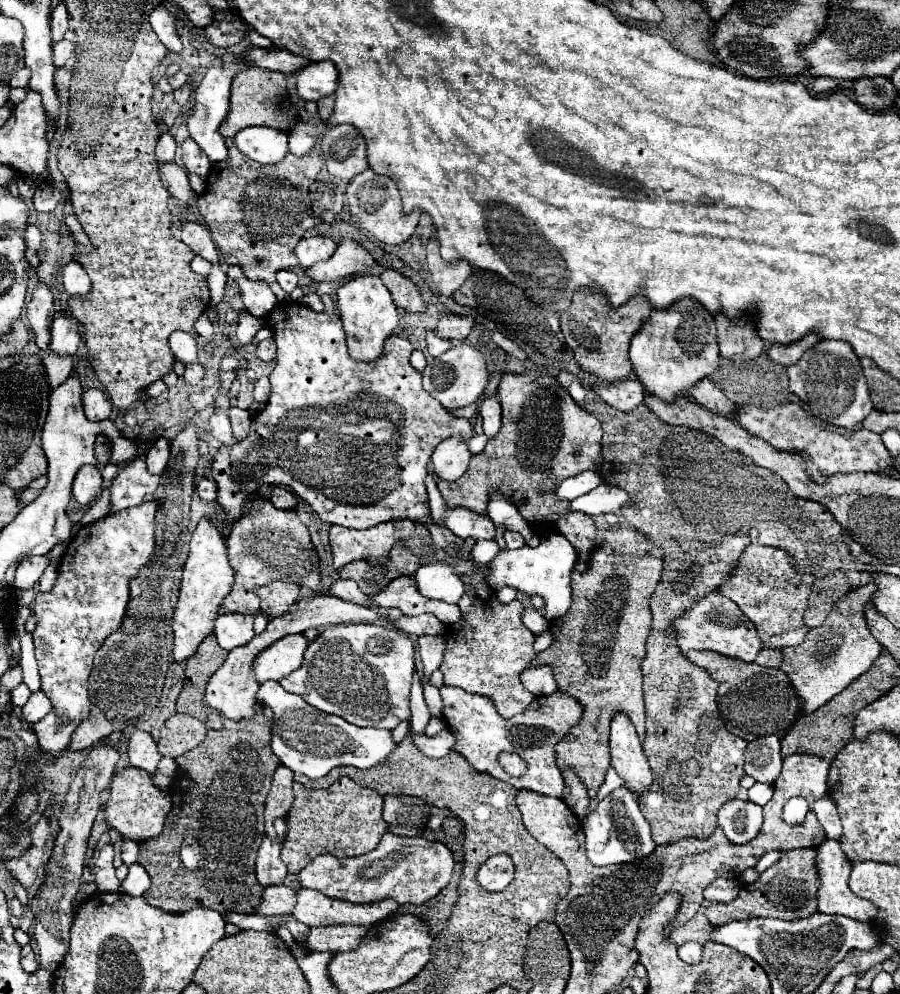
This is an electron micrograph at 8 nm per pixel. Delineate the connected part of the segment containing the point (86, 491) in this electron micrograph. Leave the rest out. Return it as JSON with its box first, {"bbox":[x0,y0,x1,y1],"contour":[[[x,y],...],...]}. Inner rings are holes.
{"bbox":[74,466,102,504],"contour":[[[82,466],[74,478],[74,498],[80,504],[90,504],[92,498],[100,495],[102,491],[102,475],[94,466]]]}

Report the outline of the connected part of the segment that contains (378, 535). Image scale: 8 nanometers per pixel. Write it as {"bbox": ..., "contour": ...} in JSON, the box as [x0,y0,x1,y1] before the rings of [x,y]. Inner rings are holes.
{"bbox":[330,520,414,568],"contour":[[[394,520],[366,530],[350,530],[342,526],[330,528],[330,544],[334,554],[334,568],[342,568],[352,560],[388,556],[398,540],[414,534],[414,522]]]}

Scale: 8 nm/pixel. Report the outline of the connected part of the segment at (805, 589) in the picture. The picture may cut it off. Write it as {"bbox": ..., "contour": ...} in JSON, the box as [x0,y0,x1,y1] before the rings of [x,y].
{"bbox":[718,544,814,638],"contour":[[[750,544],[744,548],[742,556],[738,558],[738,566],[730,574],[730,578],[718,588],[718,592],[738,604],[738,608],[760,630],[760,638],[770,638],[780,630],[796,630],[804,626],[804,610],[808,606],[812,582],[814,578],[810,574],[796,574],[792,570],[790,558],[784,550]]]}

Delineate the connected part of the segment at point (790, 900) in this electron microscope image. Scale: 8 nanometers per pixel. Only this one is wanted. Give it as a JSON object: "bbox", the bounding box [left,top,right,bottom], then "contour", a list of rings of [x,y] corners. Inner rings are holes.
{"bbox":[706,848,818,926],"contour":[[[798,848],[782,852],[782,858],[774,862],[756,882],[740,888],[738,896],[726,904],[710,904],[706,918],[714,926],[722,926],[730,920],[746,920],[756,916],[770,916],[782,920],[800,920],[818,912],[818,870],[816,870],[816,848]]]}

